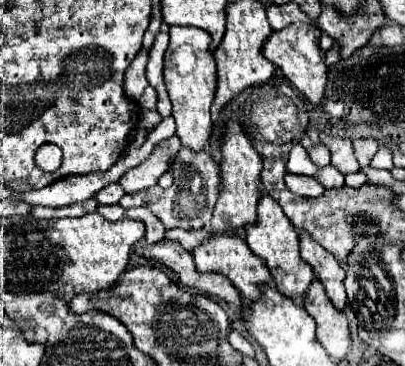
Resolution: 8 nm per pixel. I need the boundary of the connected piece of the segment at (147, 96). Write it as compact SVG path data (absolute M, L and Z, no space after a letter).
M147 86L142 94L142 98L138 100L138 104L144 108L144 110L154 110L156 108L156 90L152 86Z

